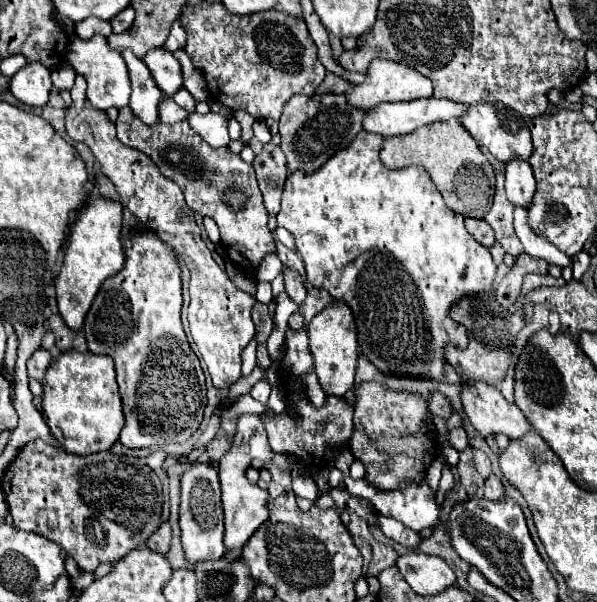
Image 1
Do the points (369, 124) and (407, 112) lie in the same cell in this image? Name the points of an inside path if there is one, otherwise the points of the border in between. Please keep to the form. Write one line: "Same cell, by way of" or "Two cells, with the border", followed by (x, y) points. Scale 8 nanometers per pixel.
Same cell, by way of (387, 121)

